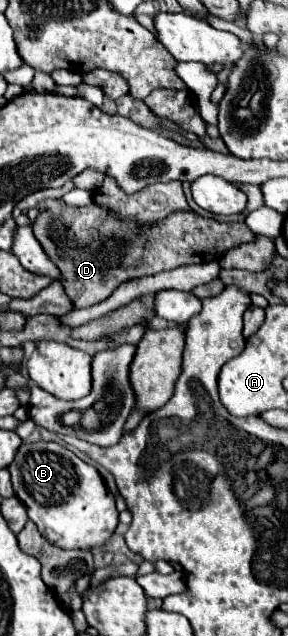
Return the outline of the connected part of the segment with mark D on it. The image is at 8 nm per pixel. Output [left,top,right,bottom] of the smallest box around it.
[31,199,257,309]

